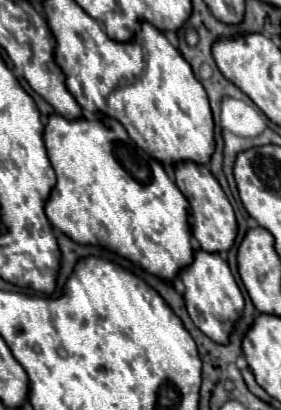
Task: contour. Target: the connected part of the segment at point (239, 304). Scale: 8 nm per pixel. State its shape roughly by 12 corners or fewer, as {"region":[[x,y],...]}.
{"region":[[203,249],[179,271],[193,323],[227,337],[243,295],[219,253]]}

